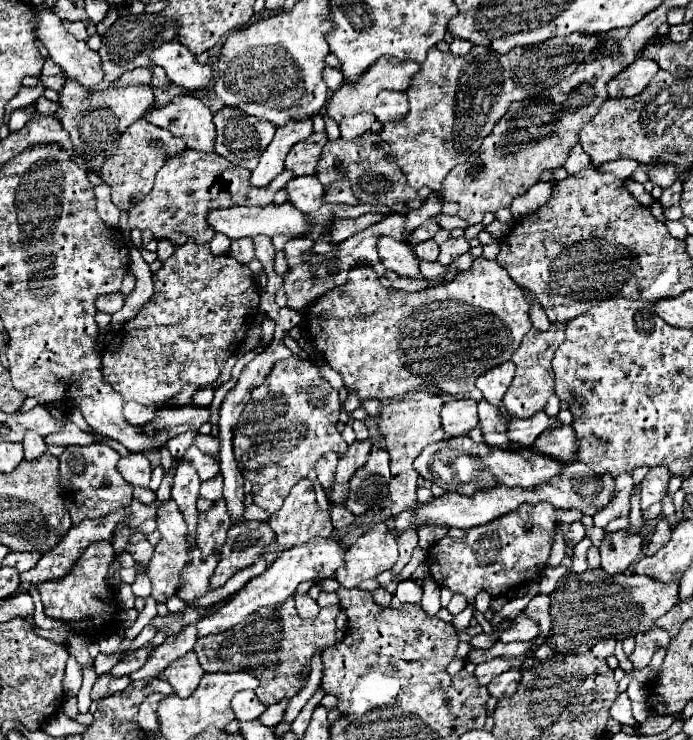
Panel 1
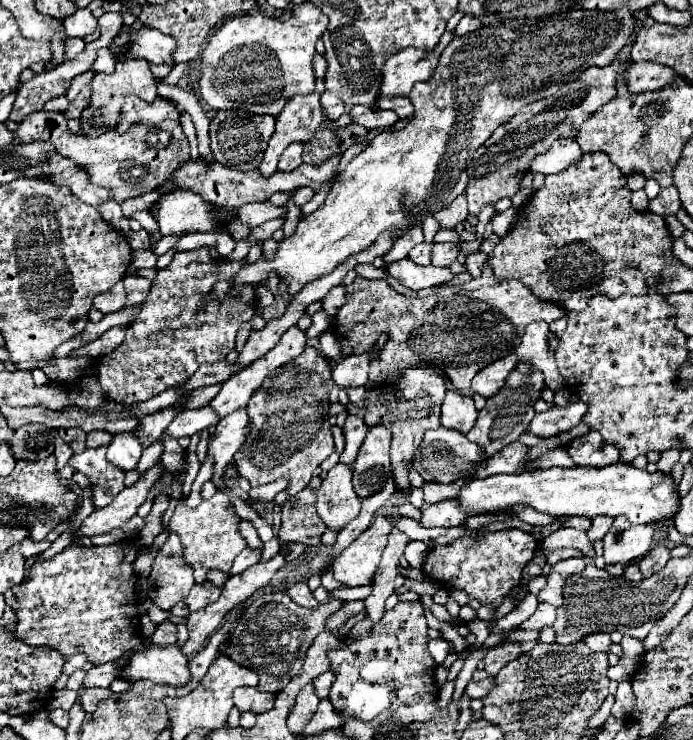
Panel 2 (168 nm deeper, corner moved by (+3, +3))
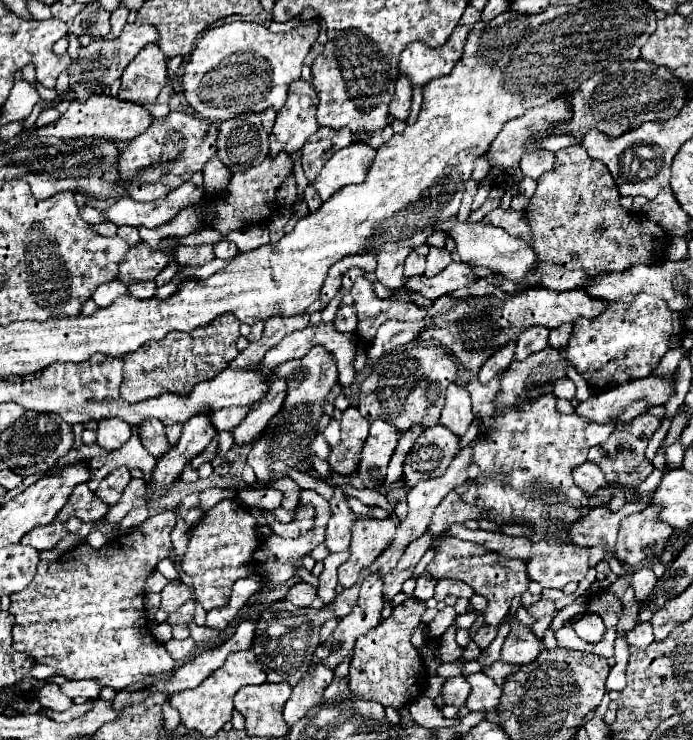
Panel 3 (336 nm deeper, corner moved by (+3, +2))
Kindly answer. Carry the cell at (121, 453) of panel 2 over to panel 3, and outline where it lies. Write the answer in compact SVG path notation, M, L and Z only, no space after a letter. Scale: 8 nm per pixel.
M110 418L110 420L102 420L98 422L98 444L106 450L116 450L120 448L122 444L126 444L132 436L130 432L130 426L126 422L120 422L118 418Z

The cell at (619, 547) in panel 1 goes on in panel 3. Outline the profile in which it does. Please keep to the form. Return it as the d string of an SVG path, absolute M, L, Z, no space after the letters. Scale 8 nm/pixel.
M650 504L642 514L632 514L622 520L616 556L622 564L640 564L654 560L664 552L666 542L674 534L674 528L658 518L660 506Z

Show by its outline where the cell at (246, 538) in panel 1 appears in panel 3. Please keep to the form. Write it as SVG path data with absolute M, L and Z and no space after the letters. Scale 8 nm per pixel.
M188 600L188 602L184 602L176 612L172 612L172 614L168 614L168 624L170 626L174 626L174 624L190 624L194 620L194 602L192 600Z

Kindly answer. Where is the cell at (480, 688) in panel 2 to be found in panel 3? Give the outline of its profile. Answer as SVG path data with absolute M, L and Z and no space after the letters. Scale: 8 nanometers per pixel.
M462 676L446 678L444 684L442 684L442 690L440 690L440 696L442 696L444 704L456 706L456 708L464 706L468 694L470 694L470 684Z

